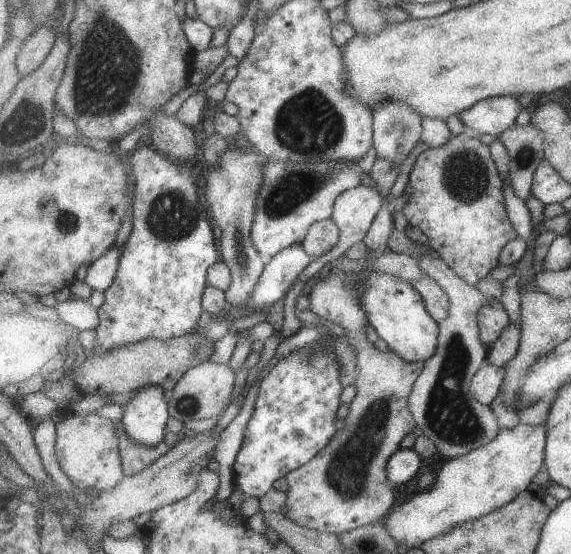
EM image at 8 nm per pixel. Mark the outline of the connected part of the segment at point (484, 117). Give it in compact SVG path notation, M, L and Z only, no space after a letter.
M497 96L479 101L463 110L461 121L463 125L479 131L480 135L499 135L517 123L517 117L528 111L519 101L519 97Z

